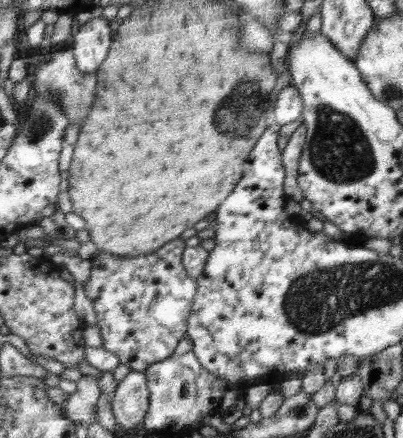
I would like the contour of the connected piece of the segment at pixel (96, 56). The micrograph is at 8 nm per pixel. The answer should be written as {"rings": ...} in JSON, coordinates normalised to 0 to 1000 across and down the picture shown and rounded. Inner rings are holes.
{"rings":[[[253,39],[223,43],[196,59],[194,78],[179,87],[169,107],[189,130],[191,153],[203,164],[241,162],[253,137],[263,132],[268,110],[280,100],[270,50]]]}

